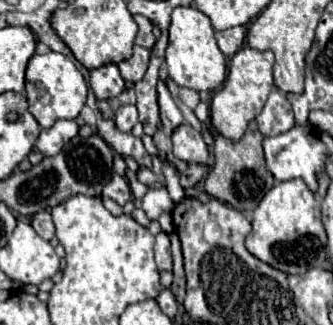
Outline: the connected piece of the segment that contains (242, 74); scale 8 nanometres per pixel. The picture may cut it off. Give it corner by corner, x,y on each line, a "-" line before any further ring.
248,46
240,48
230,60
228,66
228,78
218,90
210,102
210,124
212,132
228,138
228,140
240,140
248,128
248,122
254,120
264,106
264,100
268,98
274,80
272,80
272,66
274,66
274,56
272,52
258,52

